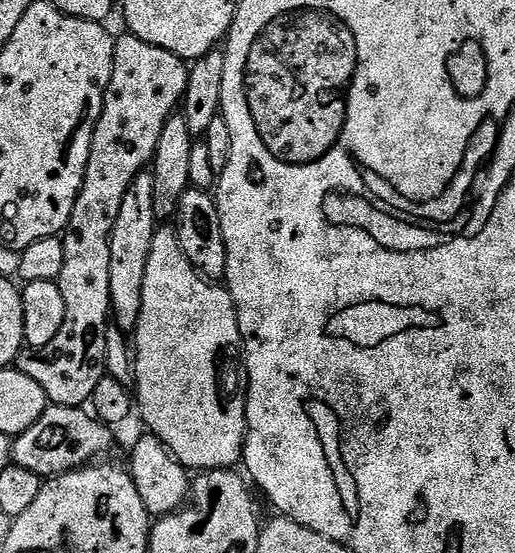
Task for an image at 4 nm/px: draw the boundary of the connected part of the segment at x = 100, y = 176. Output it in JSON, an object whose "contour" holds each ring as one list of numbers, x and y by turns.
{"contour":[[129,31,123,34,123,37,119,36,114,43,112,79,106,88,102,114,94,128,84,183,62,237,64,271,60,271,57,282,60,295,64,295,64,327,60,327,60,335,56,335,56,339,52,339,48,347,33,350,29,354,31,357,19,356,16,362,20,372,28,375,28,379,36,379,36,383,44,387,49,404,73,409,85,406,92,391,96,391,96,386,100,384,100,379,107,377,104,351,108,347,108,331,112,327,108,279,110,232,116,223,116,215,120,215,124,191,128,191,128,183,132,183,132,179,136,179,136,175,153,162,156,143,160,143,160,131,164,131,164,123,168,123,168,119,175,116,176,110,181,106,188,83,188,65,182,58,152,43,144,43,144,39,135,37]]}

